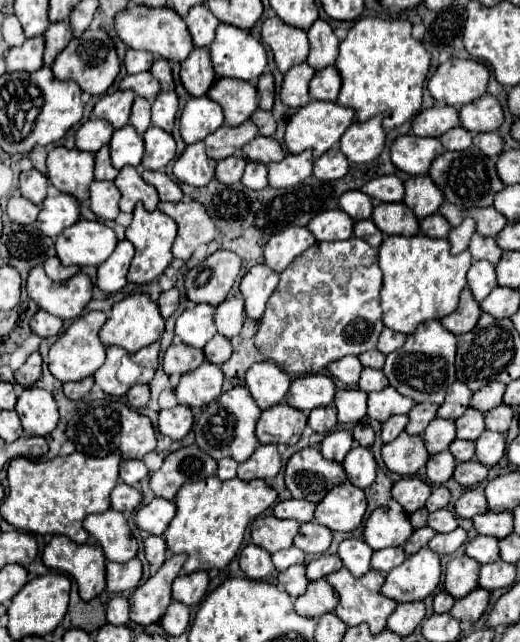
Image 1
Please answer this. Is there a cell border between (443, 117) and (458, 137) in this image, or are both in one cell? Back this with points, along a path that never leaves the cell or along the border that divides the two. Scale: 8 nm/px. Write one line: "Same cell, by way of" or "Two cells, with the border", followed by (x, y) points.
Two cells, with the border (439, 139), (443, 134), (445, 134), (445, 132), (448, 132), (453, 128), (457, 128), (457, 126), (460, 125)

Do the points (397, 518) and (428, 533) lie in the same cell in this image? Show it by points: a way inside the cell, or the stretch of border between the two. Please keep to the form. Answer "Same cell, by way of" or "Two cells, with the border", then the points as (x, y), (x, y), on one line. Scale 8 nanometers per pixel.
Two cells, with the border (403, 547), (405, 545), (405, 542), (407, 542), (407, 540), (411, 537), (411, 534), (413, 534), (414, 529)

